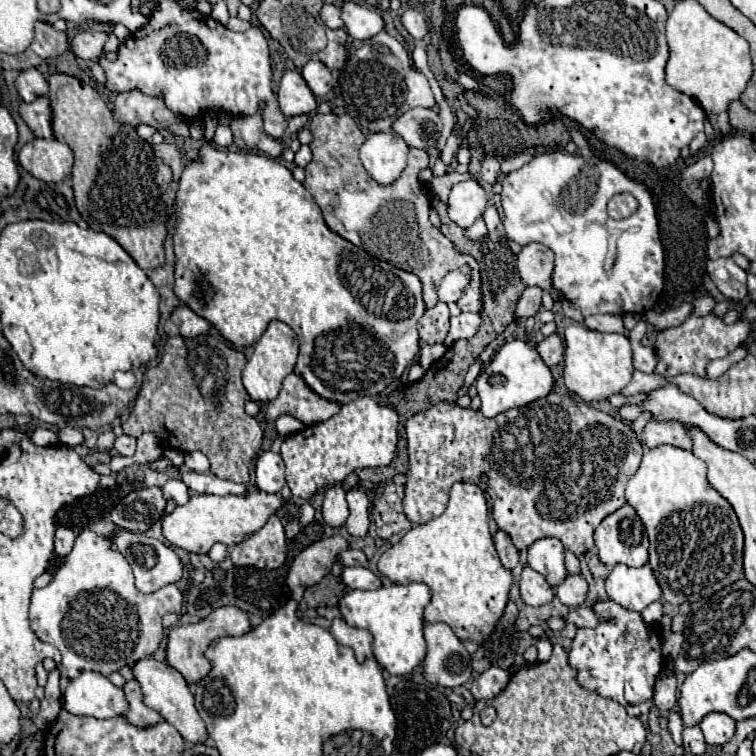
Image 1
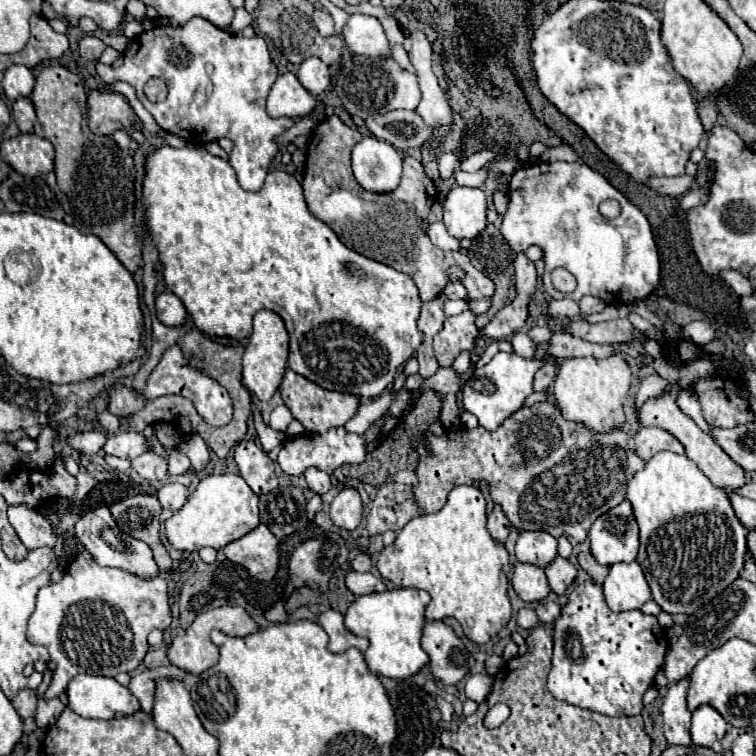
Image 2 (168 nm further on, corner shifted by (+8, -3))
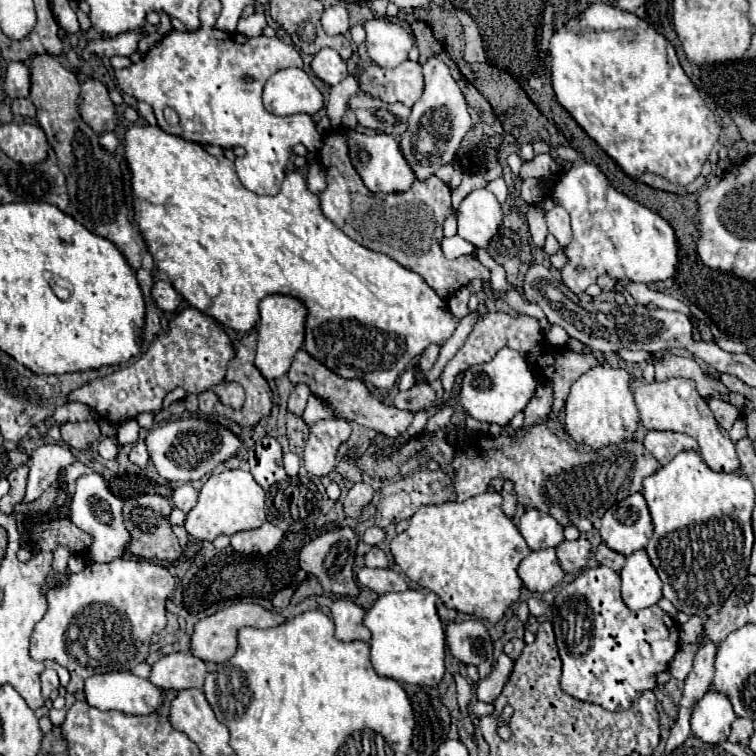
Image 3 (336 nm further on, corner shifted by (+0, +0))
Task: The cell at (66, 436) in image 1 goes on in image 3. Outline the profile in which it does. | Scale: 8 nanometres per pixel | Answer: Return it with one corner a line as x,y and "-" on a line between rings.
103,439
103,441
99,441
97,443
97,453
101,455
101,457
105,457
105,459
115,459
117,455
119,455
119,447
117,447
117,441
113,439

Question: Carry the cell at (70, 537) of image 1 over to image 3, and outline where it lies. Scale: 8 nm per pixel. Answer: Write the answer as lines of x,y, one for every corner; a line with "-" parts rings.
41,445
33,451
29,459
29,481
27,491
23,497
23,503
31,503
41,497
41,493
55,483
59,469
63,465
73,465
79,459
73,455
73,451
67,445

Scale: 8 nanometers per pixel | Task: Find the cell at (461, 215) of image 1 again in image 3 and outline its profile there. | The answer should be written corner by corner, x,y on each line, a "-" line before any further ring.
475,189
461,201
457,209
459,235
475,247
485,249
489,239
497,233
501,217
503,211
495,195
487,189

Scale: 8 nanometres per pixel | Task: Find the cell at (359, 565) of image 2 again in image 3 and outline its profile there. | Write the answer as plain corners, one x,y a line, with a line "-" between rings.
371,547
365,553
365,567
387,567
387,557
379,547

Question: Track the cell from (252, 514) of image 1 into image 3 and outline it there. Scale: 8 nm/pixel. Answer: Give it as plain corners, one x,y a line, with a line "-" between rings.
229,469
211,475
199,491
197,505
187,513
185,531
197,541
213,541
219,535
235,535
239,531
257,529
265,523
265,491
255,483
247,469

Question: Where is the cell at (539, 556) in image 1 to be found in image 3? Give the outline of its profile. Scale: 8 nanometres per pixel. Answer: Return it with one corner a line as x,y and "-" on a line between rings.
535,509
525,511
521,517
519,533
533,551
557,547
563,541
563,527
557,525
553,517
545,517
545,513
537,513

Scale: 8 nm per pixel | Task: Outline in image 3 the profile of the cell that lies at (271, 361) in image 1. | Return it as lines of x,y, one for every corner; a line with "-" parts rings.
287,295
265,297
259,305
259,311
261,311
261,319
257,325
259,343
257,343
255,367
261,371
261,375
267,381
271,381
271,379
283,377
289,371
295,353
301,349
303,337
305,337
305,315
307,315
307,311
301,305
301,301
287,297

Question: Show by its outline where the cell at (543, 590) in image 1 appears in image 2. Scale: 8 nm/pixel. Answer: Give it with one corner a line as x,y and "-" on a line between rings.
517,562
513,568
511,584
513,584
515,592
519,594
519,598
525,602
541,602
551,592
543,568
535,566
535,564

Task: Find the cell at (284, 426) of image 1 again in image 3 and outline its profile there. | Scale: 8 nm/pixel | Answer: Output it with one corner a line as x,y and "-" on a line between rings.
297,385
295,391
293,391
291,397
289,397
287,411
293,413
293,415
303,415
305,405
307,405
307,399
309,399
309,389
307,389
307,385

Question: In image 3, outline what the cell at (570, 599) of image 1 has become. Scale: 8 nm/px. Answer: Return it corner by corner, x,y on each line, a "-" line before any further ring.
579,537
577,541
563,541
557,545
557,559
565,573
577,575
589,561
591,555
591,543
585,537

